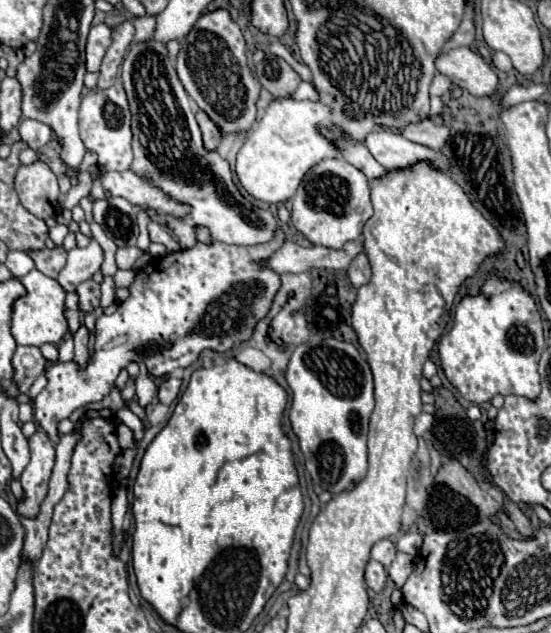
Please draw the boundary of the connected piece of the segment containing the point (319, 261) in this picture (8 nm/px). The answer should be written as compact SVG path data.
M286 241L268 261L266 265L274 269L276 273L304 273L314 267L320 269L336 269L336 271L348 271L352 259L364 251L362 241L350 241L340 251L312 245L302 247L298 243Z

